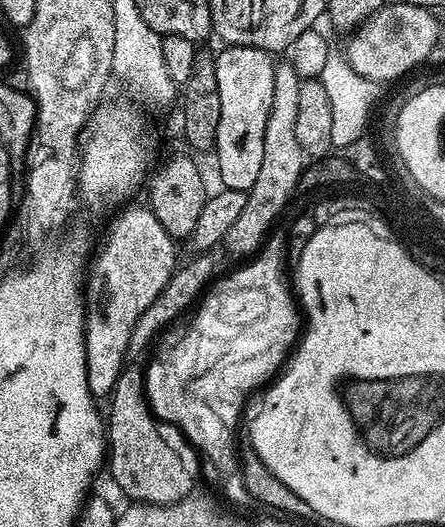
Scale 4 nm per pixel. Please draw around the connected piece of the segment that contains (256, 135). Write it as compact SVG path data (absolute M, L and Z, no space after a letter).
M256 47L222 48L224 51L214 56L217 89L221 97L221 121L217 125L217 137L213 156L219 162L219 179L228 191L250 191L253 181L257 181L257 172L261 170L261 157L265 157L265 121L269 121L269 105L273 105L273 77L276 60L268 52Z

